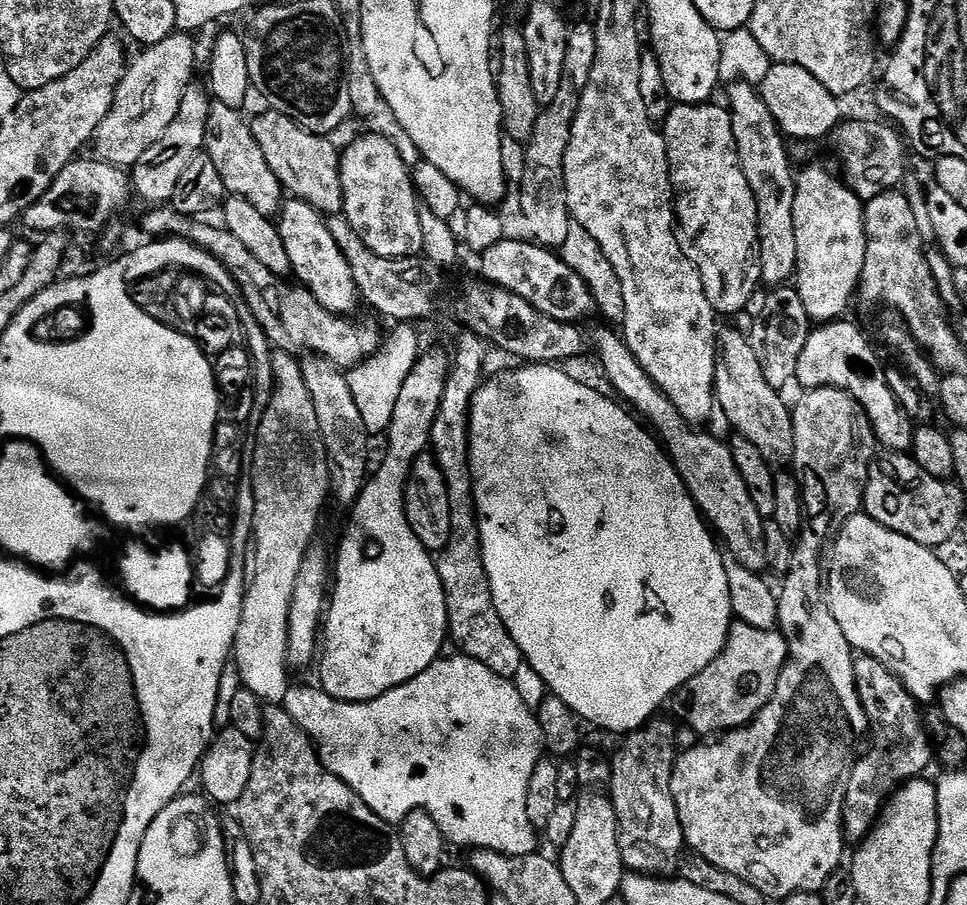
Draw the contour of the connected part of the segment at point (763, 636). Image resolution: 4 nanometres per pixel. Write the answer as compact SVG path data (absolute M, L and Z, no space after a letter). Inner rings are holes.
M733 623L722 654L718 654L706 670L694 674L692 681L686 685L689 726L700 738L712 738L752 723L757 712L761 712L772 700L786 661L788 641L784 639L783 632L754 630L754 626Z

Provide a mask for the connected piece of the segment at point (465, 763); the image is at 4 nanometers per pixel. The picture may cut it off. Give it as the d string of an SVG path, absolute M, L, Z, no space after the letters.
M463 654L455 655L449 660L447 658L435 660L429 668L422 670L422 674L418 674L418 678L373 700L363 700L352 704L348 700L335 700L319 686L307 688L306 685L300 684L297 688L296 685L289 687L282 707L291 714L294 722L298 722L298 726L302 726L304 733L311 736L324 767L330 769L338 778L342 778L342 782L346 782L346 786L356 791L362 798L362 802L366 802L366 806L370 806L370 810L374 810L374 814L378 814L388 824L399 825L400 821L412 812L428 812L434 818L434 822L438 822L449 845L457 844L460 848L468 848L467 850L485 848L507 856L533 855L537 851L538 829L530 822L530 814L526 810L526 790L530 786L530 774L534 774L534 766L540 761L545 751L544 731L540 725L539 715L530 706L526 706L526 702L522 702L522 697L518 695L518 690L509 677L494 674L490 666L482 666L482 662L474 658Z

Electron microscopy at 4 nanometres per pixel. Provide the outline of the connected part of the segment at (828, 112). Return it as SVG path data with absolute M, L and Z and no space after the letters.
M783 62L773 63L766 74L763 84L759 85L760 94L766 106L770 106L770 114L774 114L776 125L785 137L796 140L820 140L823 136L831 137L841 123L841 101L810 70L802 70L802 66L794 66Z

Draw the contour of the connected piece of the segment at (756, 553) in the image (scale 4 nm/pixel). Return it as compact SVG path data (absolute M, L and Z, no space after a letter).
M604 327L608 328L594 329L592 336L590 332L590 348L591 351L592 348L596 351L596 356L604 367L604 376L612 383L611 391L625 405L635 409L654 429L664 451L672 459L672 465L688 488L693 502L699 506L701 516L715 529L726 548L728 543L727 551L738 562L742 562L746 570L763 573L769 567L764 537L766 520L758 514L758 506L754 506L750 490L746 490L746 482L742 482L742 474L738 474L738 466L734 466L731 447L725 441L723 444L718 437L704 432L708 430L688 424L686 418L678 414L678 406L674 406L674 402L670 402L670 398L666 398L666 394L662 394L662 390L649 378L646 370L642 370L638 358L634 358L625 344L623 335L617 329L616 332L612 329L615 327Z

